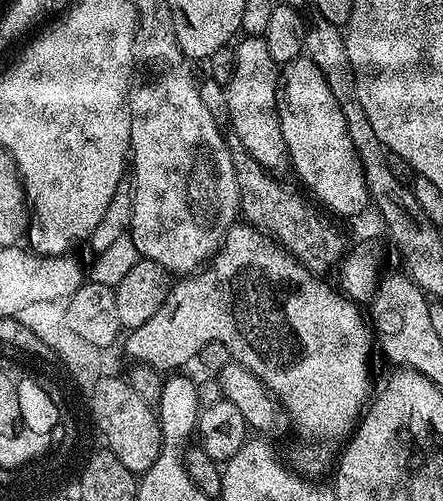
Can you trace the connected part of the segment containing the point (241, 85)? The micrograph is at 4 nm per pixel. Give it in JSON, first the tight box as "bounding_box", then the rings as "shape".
{"bounding_box":[223,36,291,176],"shape":[[[245,36],[236,43],[233,75],[223,90],[225,106],[229,109],[229,122],[233,125],[231,133],[239,136],[239,144],[243,144],[250,156],[274,176],[281,176],[291,166],[277,111],[278,77],[279,63],[271,60],[271,52],[267,52],[264,37]]]}

